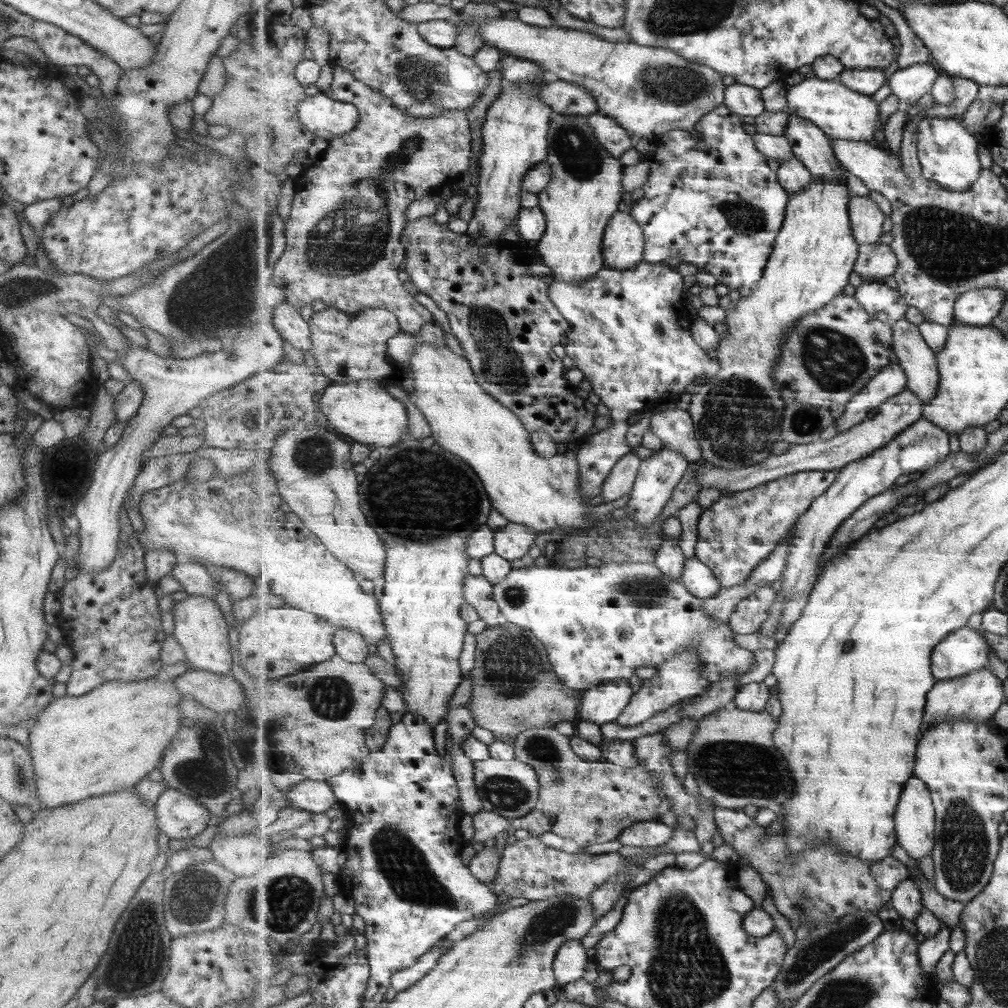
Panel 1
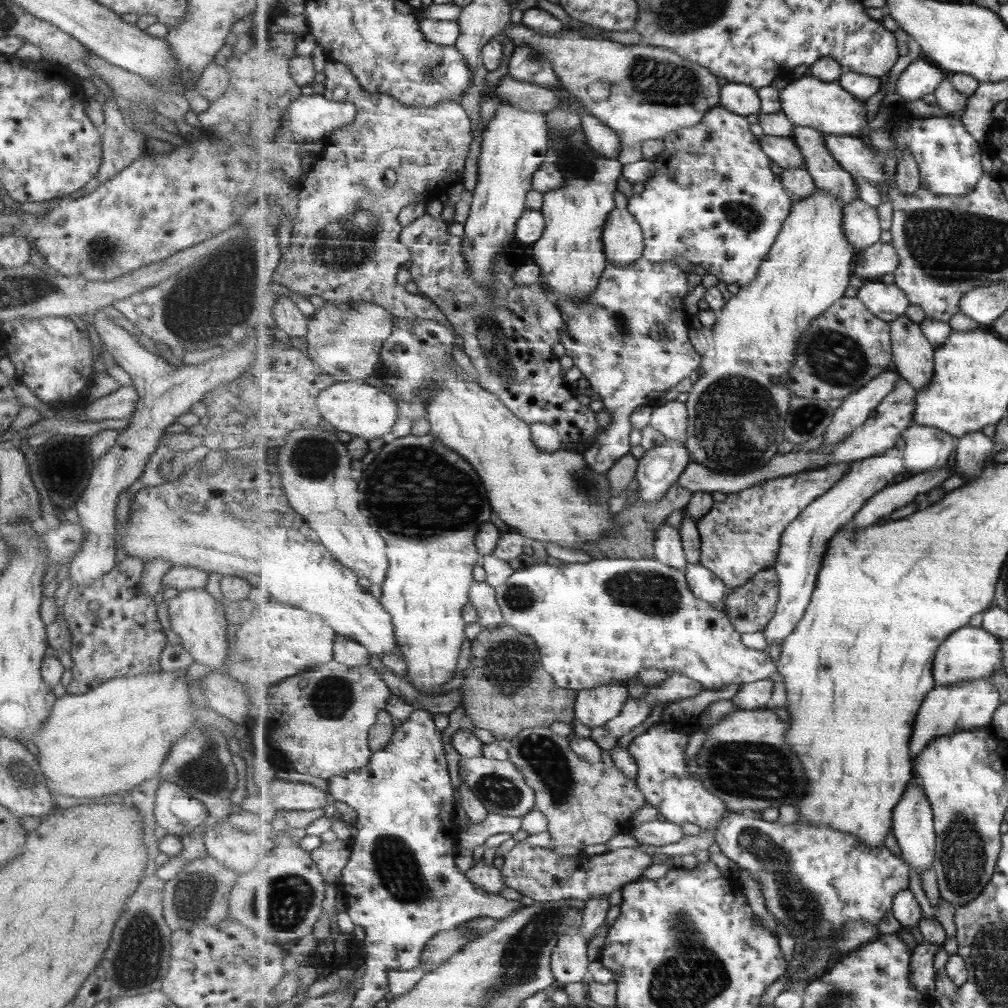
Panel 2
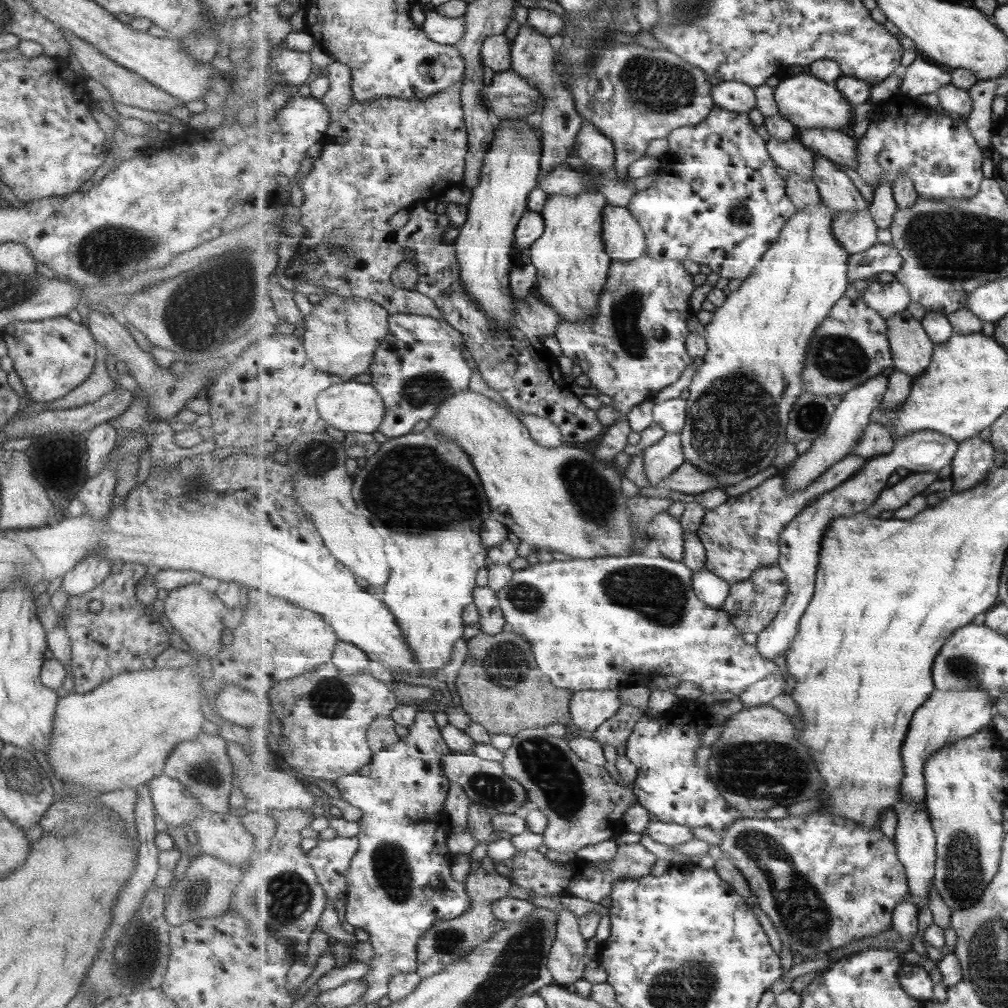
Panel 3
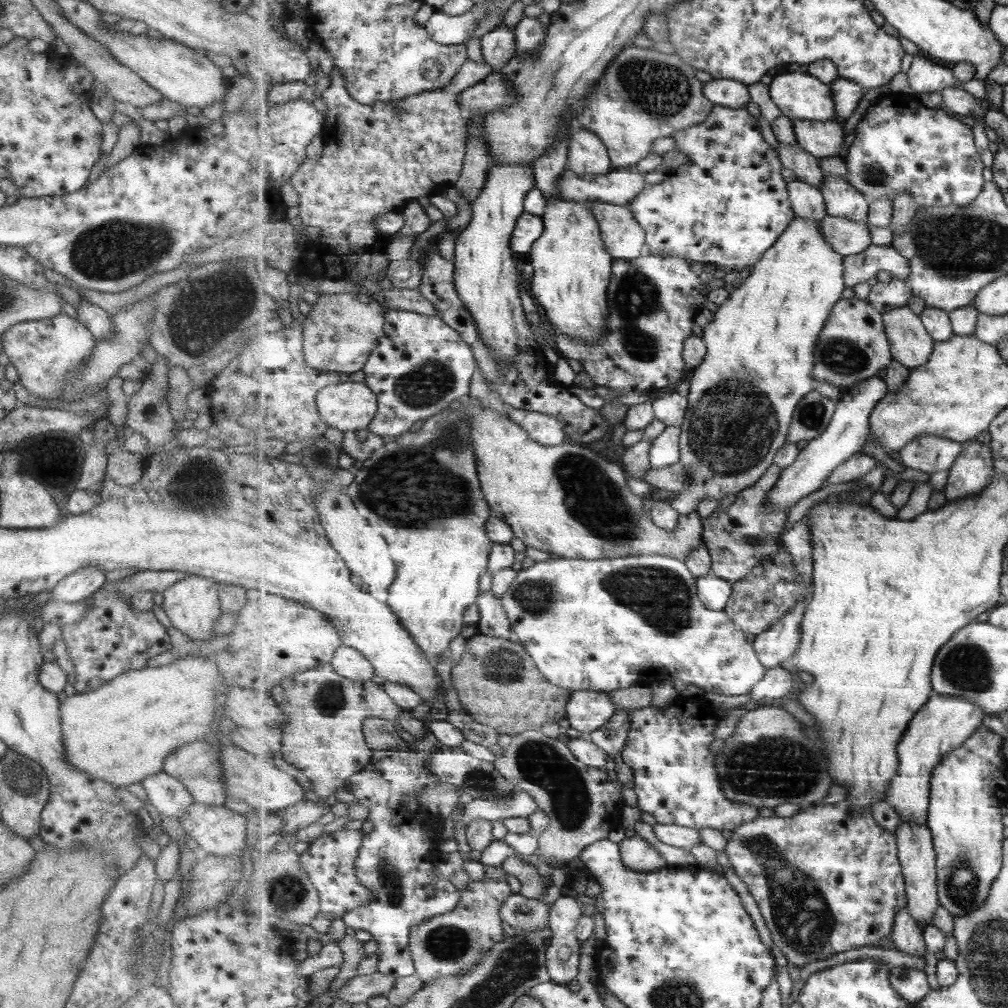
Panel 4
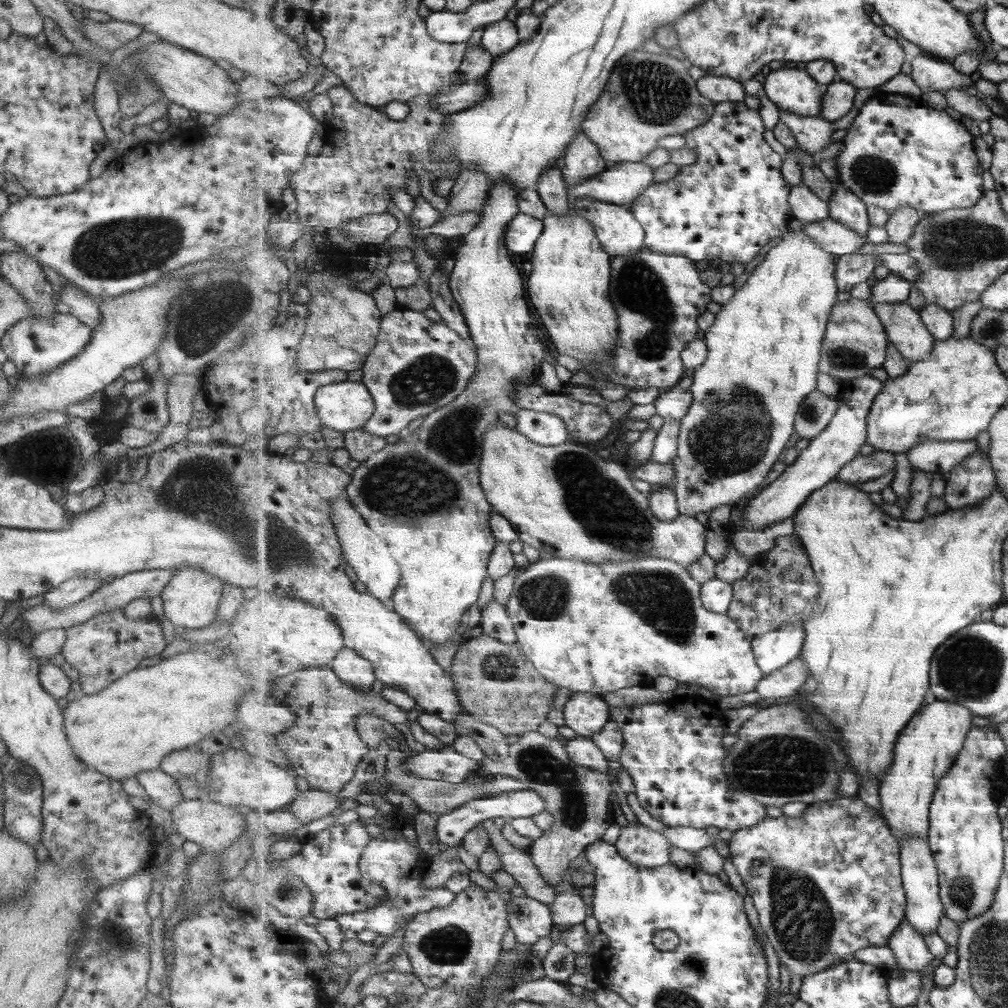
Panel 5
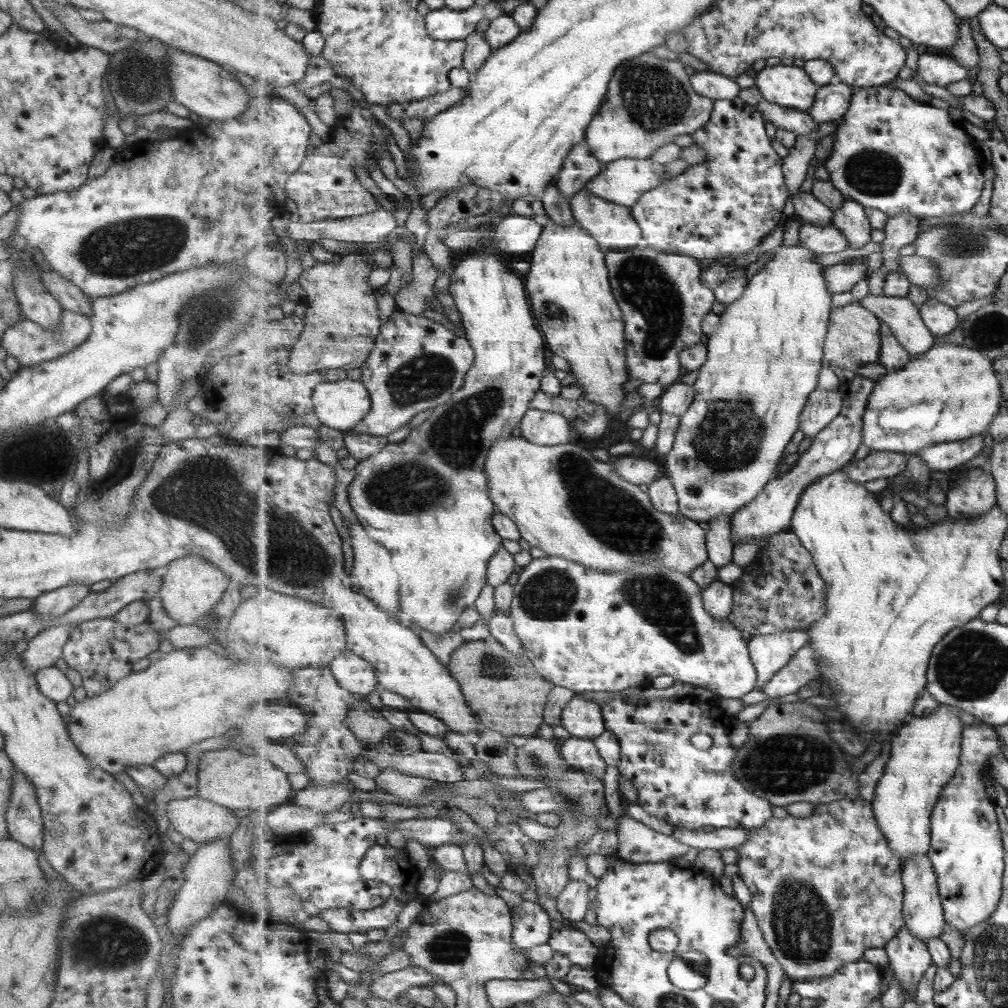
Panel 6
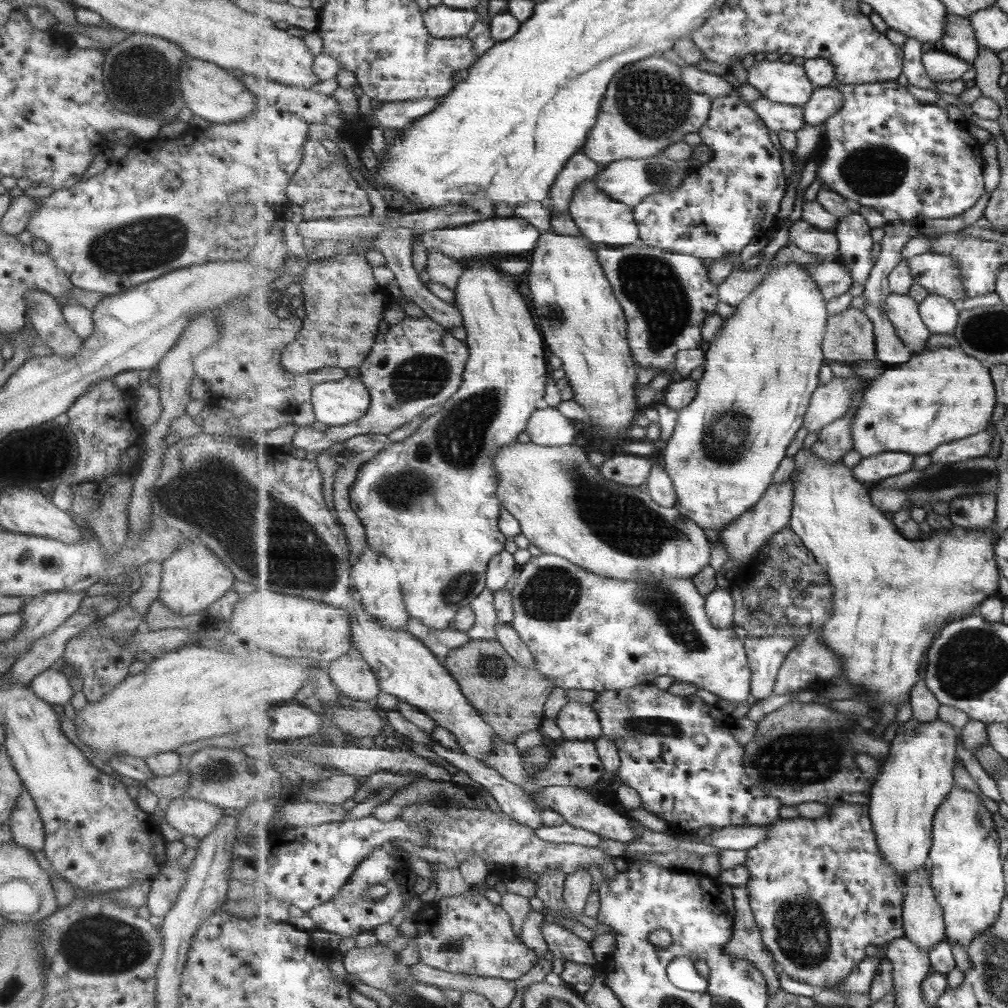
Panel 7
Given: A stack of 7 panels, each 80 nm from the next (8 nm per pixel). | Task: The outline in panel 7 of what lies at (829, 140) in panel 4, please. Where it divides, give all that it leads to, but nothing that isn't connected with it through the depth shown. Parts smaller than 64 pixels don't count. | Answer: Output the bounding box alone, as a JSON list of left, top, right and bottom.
[749,97,807,134]

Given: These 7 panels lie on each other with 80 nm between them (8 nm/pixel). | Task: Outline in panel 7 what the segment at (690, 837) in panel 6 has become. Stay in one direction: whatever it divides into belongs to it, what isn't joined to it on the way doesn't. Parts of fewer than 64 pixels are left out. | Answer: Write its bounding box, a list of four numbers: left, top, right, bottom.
[704,826,771,851]

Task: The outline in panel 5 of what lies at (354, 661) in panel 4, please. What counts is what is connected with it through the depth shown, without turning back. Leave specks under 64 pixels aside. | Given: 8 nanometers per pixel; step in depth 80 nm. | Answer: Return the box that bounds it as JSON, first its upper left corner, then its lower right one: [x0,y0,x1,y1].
[331,648,377,692]

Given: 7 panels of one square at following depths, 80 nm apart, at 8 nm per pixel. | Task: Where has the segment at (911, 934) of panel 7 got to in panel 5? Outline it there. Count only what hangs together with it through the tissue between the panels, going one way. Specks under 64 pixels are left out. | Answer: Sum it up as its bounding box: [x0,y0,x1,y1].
[900,838,944,936]

